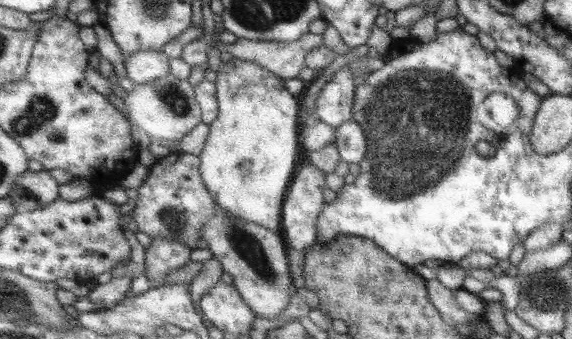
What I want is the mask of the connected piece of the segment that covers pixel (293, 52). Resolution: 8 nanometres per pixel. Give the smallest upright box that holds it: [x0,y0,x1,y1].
[215,32,322,81]

